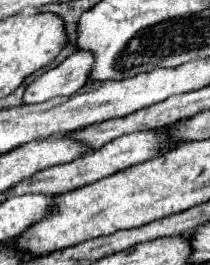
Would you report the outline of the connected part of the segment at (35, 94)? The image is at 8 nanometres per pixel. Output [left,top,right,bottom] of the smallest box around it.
[23,51,93,105]

